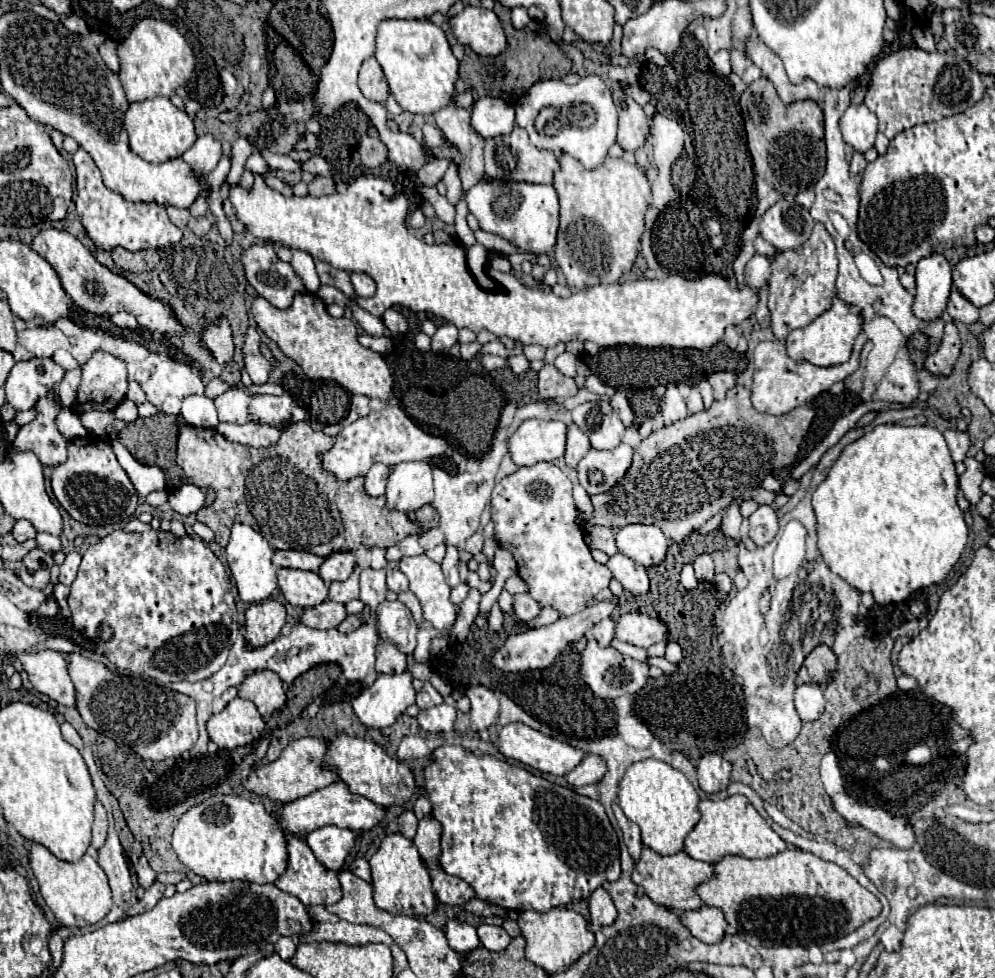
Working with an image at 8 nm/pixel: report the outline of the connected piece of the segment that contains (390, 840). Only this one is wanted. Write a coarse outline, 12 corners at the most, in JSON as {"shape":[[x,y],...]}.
{"shape":[[388,834],[370,858],[374,902],[430,914],[436,898],[412,840]]}

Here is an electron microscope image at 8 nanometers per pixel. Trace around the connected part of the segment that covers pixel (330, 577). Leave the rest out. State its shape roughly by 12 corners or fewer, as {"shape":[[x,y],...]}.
{"shape":[[336,552],[318,574],[326,584],[346,580],[356,566],[354,552]]}

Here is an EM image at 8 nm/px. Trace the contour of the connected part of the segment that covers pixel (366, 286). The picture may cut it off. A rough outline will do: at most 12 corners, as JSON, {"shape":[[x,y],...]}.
{"shape":[[350,274],[356,296],[368,298],[376,282],[368,274]]}

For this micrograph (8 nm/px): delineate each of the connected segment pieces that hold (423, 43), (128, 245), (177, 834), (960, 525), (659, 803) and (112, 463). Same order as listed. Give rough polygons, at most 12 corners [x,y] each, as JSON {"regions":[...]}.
{"regions":[[[382,20],[376,60],[404,108],[444,108],[458,60],[428,20]],[[74,154],[76,214],[98,250],[182,240],[162,206],[130,204]],[[212,796],[174,828],[202,878],[266,884],[286,838],[262,802]],[[880,424],[814,490],[828,568],[878,604],[968,540],[934,426]],[[636,762],[618,804],[662,856],[684,848],[700,798],[680,770]],[[100,436],[68,442],[52,492],[74,520],[124,522],[134,484]]]}

